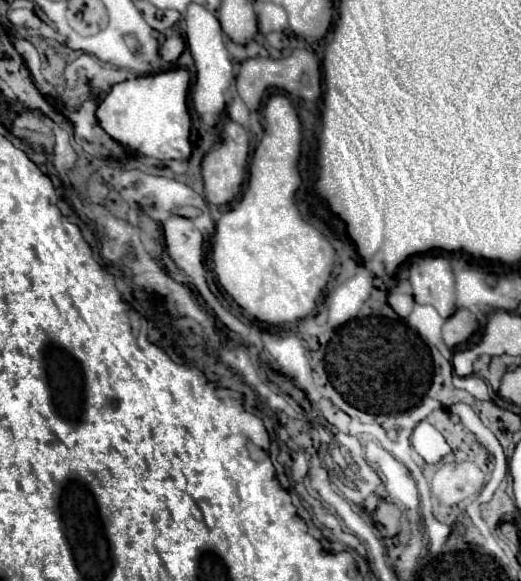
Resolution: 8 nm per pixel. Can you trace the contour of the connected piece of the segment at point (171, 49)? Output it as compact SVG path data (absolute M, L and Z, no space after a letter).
M169 36L169 38L161 44L159 54L161 54L161 58L163 58L165 62L175 62L175 60L181 56L183 50L185 50L183 38L181 38L181 36Z

